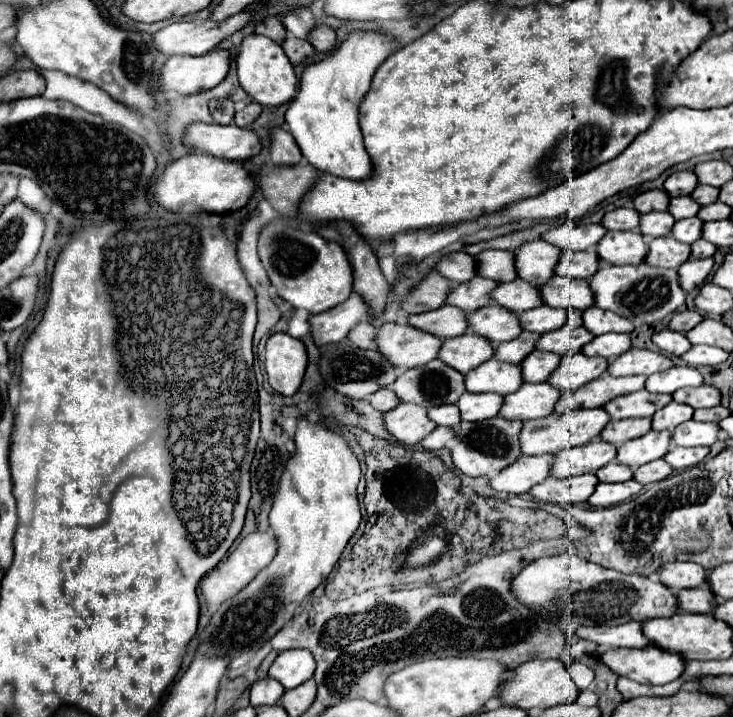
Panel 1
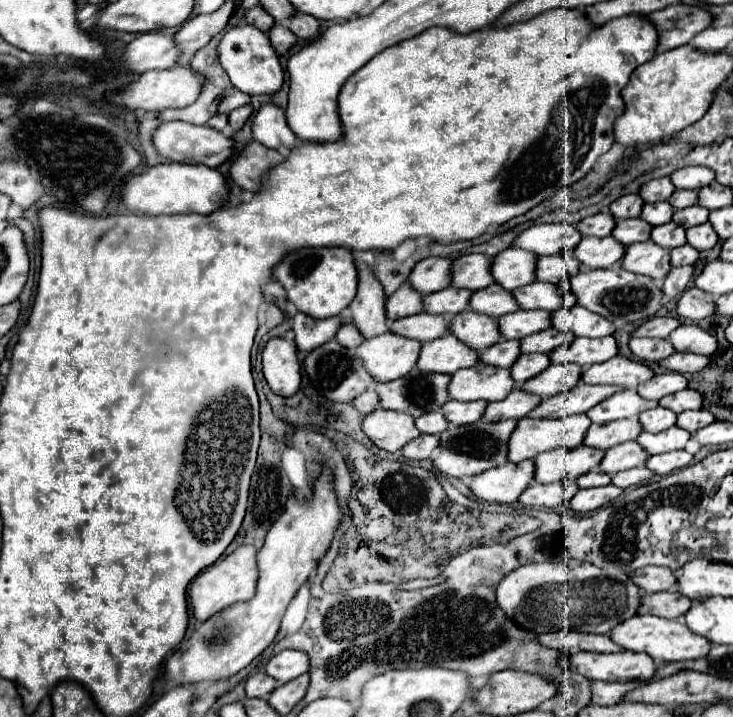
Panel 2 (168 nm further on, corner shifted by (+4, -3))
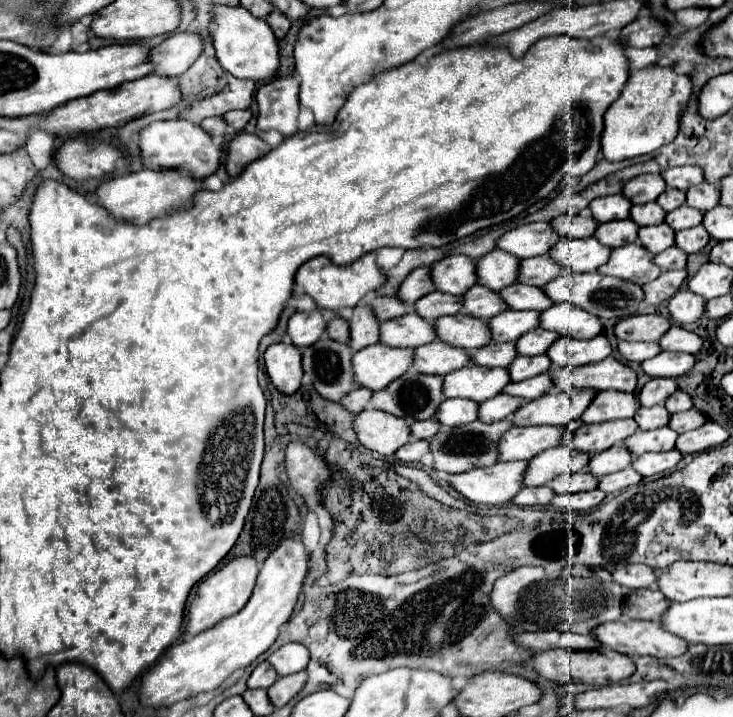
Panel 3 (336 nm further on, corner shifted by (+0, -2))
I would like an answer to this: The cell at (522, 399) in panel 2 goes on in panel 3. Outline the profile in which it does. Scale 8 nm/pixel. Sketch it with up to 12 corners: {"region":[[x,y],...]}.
{"region":[[499,394],[479,404],[479,420],[499,422],[515,408],[521,398]]}

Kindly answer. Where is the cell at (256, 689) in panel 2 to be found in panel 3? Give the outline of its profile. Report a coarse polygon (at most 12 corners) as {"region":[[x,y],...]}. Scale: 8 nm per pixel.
{"region":[[261,662],[247,680],[249,688],[269,688],[277,672]]}

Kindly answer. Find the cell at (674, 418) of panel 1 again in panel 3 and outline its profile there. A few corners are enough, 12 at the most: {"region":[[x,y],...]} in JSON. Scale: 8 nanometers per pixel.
{"region":[[665,406],[639,408],[635,422],[641,430],[669,424]]}

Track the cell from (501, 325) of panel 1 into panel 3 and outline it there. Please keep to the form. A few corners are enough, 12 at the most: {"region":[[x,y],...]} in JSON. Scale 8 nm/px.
{"region":[[441,316],[439,340],[473,352],[491,342],[487,322]]}

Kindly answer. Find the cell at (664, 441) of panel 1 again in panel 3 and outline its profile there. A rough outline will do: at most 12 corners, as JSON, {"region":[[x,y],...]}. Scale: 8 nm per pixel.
{"region":[[623,442],[591,456],[589,472],[607,476],[631,466]]}

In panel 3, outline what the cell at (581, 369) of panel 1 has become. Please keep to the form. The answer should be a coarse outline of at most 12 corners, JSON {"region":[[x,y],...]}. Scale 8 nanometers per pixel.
{"region":[[551,372],[505,386],[505,394],[535,400],[555,388]]}

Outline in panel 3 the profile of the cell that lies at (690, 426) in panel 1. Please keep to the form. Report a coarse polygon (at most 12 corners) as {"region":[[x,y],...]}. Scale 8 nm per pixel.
{"region":[[669,426],[637,430],[625,440],[631,454],[673,450],[677,432]]}

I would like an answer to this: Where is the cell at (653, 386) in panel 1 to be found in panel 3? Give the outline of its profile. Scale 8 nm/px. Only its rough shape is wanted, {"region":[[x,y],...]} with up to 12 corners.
{"region":[[651,378],[639,390],[641,406],[663,404],[675,390],[673,378]]}

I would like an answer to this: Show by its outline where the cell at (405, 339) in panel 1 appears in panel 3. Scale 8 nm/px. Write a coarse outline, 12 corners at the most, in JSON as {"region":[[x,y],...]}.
{"region":[[383,342],[353,354],[357,382],[383,390],[413,364],[415,350]]}

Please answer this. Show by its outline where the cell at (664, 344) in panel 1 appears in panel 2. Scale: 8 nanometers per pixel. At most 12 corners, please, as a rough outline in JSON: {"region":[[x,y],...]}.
{"region":[[631,339],[641,361],[659,361],[673,353],[667,339]]}

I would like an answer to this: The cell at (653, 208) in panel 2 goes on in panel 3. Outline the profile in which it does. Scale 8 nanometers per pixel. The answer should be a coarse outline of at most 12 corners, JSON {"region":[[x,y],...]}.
{"region":[[657,202],[631,208],[639,226],[663,224],[667,212]]}

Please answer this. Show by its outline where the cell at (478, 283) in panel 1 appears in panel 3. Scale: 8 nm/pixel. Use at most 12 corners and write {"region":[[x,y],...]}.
{"region":[[439,290],[419,298],[415,312],[425,320],[457,314],[463,296]]}

